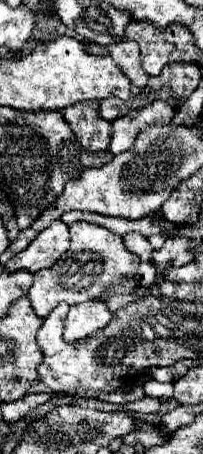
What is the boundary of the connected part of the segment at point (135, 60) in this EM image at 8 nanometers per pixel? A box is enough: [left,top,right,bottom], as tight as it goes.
[86,40,148,95]

